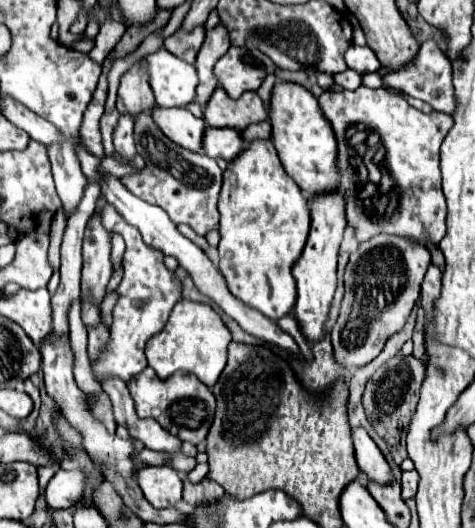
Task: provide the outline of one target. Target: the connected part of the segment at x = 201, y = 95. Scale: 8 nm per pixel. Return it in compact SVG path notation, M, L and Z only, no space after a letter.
M216 25L212 31L206 33L206 39L202 43L202 49L196 59L196 71L198 71L198 87L196 87L196 103L204 109L206 101L210 101L210 93L218 87L218 79L214 77L214 65L216 61L230 49L228 31L224 25Z

